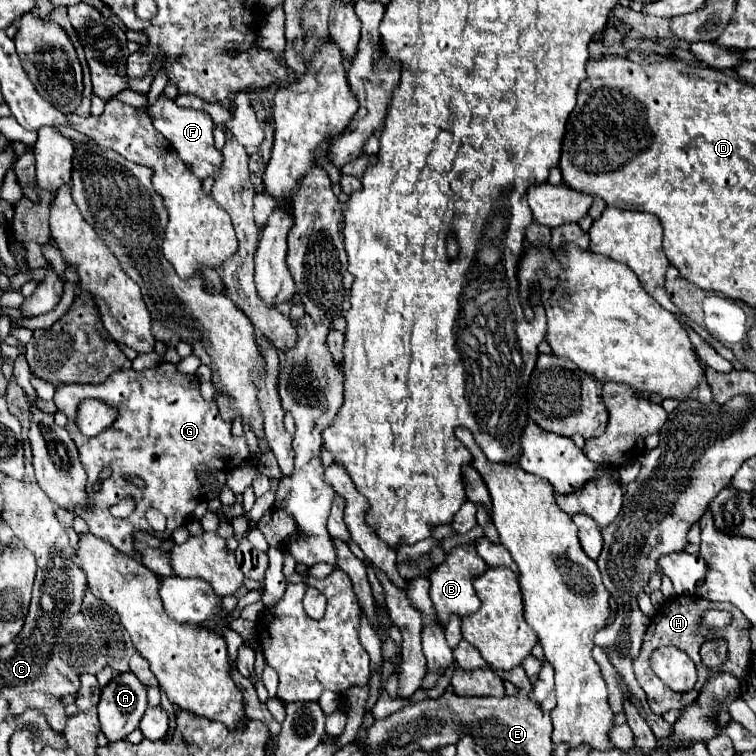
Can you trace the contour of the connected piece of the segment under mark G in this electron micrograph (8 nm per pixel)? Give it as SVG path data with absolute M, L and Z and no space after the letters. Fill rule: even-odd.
M159 363L157 367L143 369L143 371L133 371L133 369L115 371L101 385L79 385L79 383L57 385L53 401L55 401L57 409L69 417L67 431L79 449L81 463L89 477L87 493L89 493L95 509L89 515L85 513L81 517L87 521L89 531L93 535L109 541L121 553L125 553L137 561L141 561L141 555L137 555L137 551L133 547L135 533L137 531L151 533L151 527L145 519L145 513L149 509L157 509L167 517L167 537L171 537L171 533L177 527L187 523L187 519L193 515L193 511L199 503L199 483L195 477L195 469L199 465L212 465L212 468L227 473L239 465L243 465L249 459L245 437L239 437L239 439L231 437L231 423L225 423L221 419L219 409L213 401L209 403L201 397L197 377L181 375L173 363ZM85 399L101 399L103 403L109 403L109 407L113 407L113 411L117 411L117 419L97 437L85 437L85 435L81 435L81 431L77 431L77 423L75 423L77 407ZM93 477L105 477L105 479L101 479L99 491L93 489ZM125 497L135 499L135 511L125 519L115 519L109 513L109 507L119 503Z

